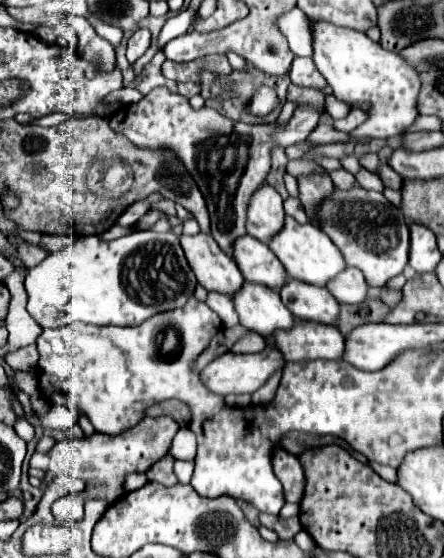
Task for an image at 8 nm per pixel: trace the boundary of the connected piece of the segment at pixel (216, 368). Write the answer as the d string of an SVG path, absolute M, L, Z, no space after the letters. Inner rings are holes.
M265 348L259 354L235 354L227 352L221 354L219 358L211 360L203 370L201 370L201 382L215 394L227 396L227 394L253 394L259 386L265 384L265 380L279 368L285 366L283 356L279 354L277 348Z

